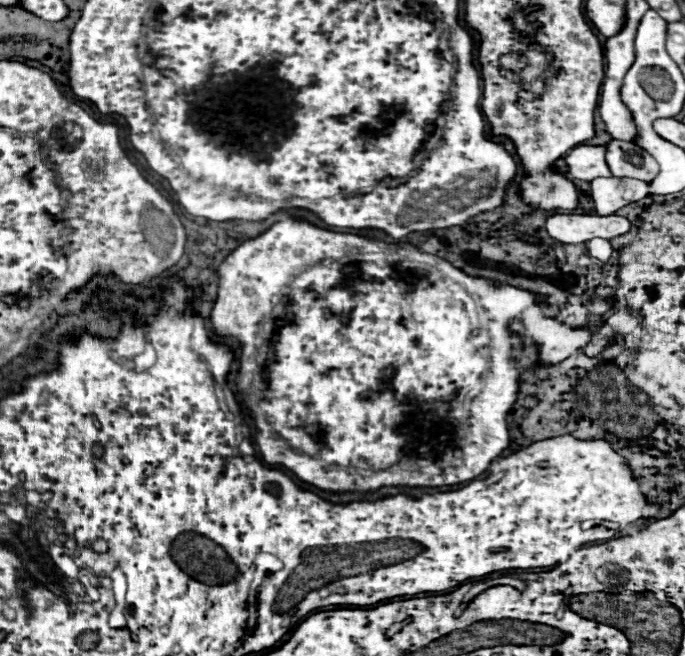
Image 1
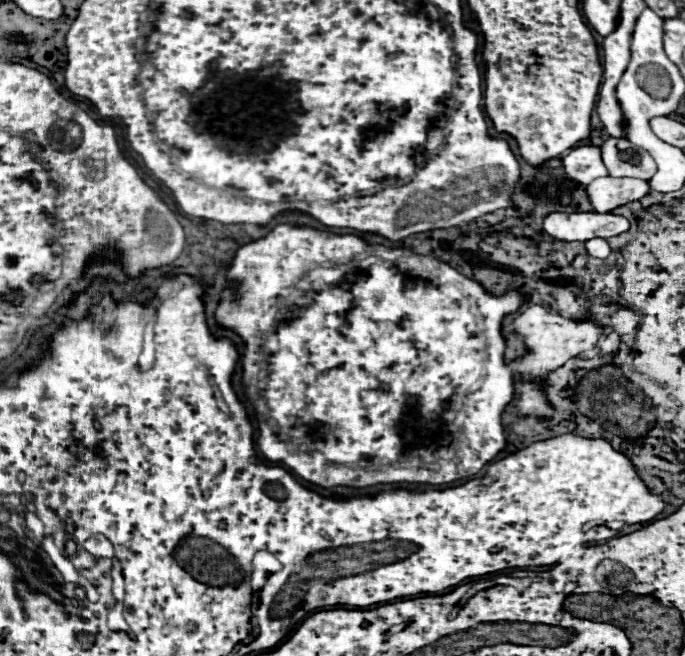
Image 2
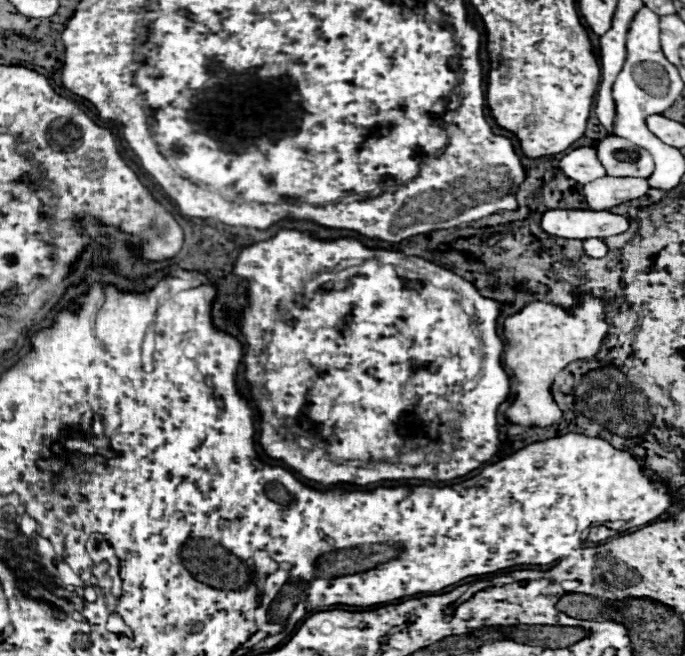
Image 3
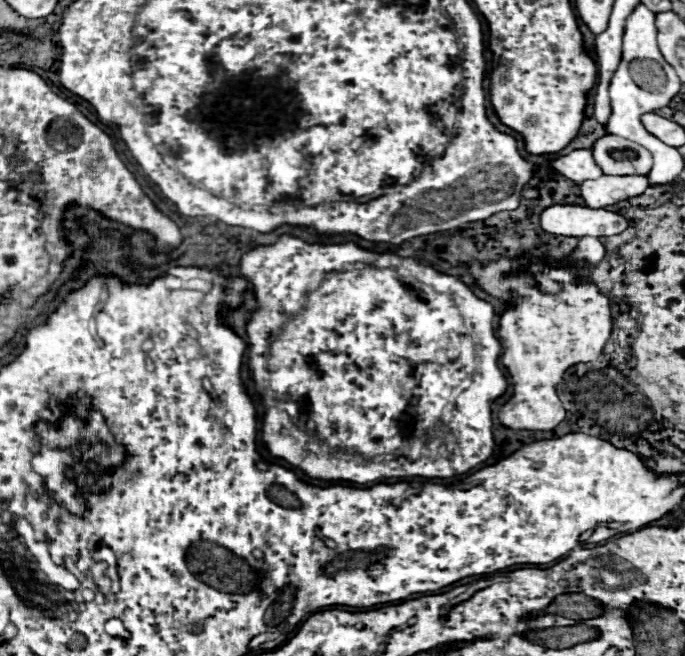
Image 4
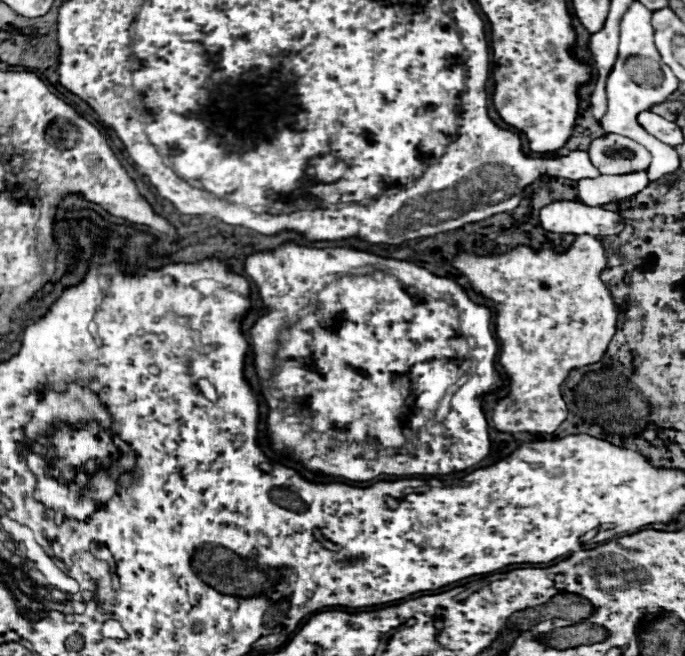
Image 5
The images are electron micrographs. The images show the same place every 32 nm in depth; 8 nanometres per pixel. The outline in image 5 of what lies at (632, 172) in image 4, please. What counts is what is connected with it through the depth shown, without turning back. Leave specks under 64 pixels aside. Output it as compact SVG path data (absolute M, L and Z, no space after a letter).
M616 134L596 138L588 152L592 164L600 168L600 174L632 174L648 170L652 162L652 156L644 146Z

